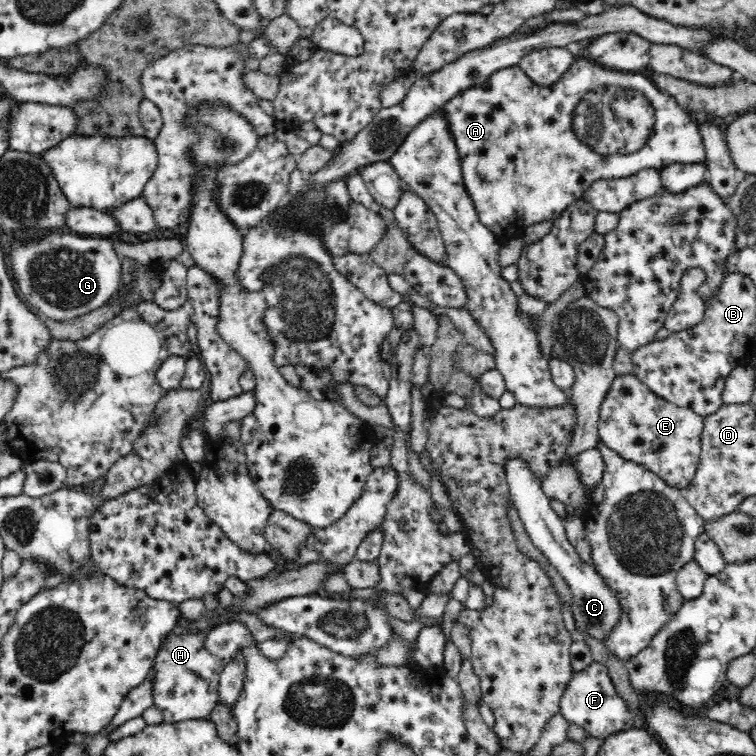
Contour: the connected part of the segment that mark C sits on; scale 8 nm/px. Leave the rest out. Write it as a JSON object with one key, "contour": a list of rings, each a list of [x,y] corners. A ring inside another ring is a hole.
{"contour":[[[509,457],[505,463],[505,476],[510,494],[509,499],[517,509],[519,518],[531,541],[564,577],[564,581],[568,583],[568,587],[574,595],[571,612],[577,628],[588,632],[590,636],[594,636],[598,640],[606,638],[620,618],[620,603],[618,603],[615,594],[605,586],[592,563],[582,561],[576,553],[574,545],[570,544],[564,519],[551,508],[550,498],[545,496],[541,482],[538,481],[534,472],[530,471],[530,465],[520,457]]]}

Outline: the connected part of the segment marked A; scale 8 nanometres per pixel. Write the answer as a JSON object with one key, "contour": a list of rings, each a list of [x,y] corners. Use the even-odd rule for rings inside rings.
{"contour":[[[584,55],[576,58],[572,66],[560,77],[560,80],[556,80],[550,86],[536,84],[519,65],[511,66],[493,72],[482,84],[474,85],[459,92],[442,108],[448,113],[447,122],[449,122],[451,136],[453,136],[461,159],[463,183],[473,200],[478,213],[478,220],[486,228],[489,228],[500,242],[509,240],[514,228],[518,226],[530,226],[530,224],[536,224],[536,222],[542,222],[542,220],[558,218],[560,212],[570,206],[574,200],[582,199],[584,191],[588,190],[588,187],[595,180],[626,178],[626,176],[632,176],[632,174],[647,168],[660,170],[668,167],[670,163],[685,165],[704,163],[706,165],[706,151],[700,133],[698,133],[698,124],[690,119],[686,110],[681,109],[673,96],[660,91],[652,83],[652,79],[635,72],[606,68],[584,58]]]}

